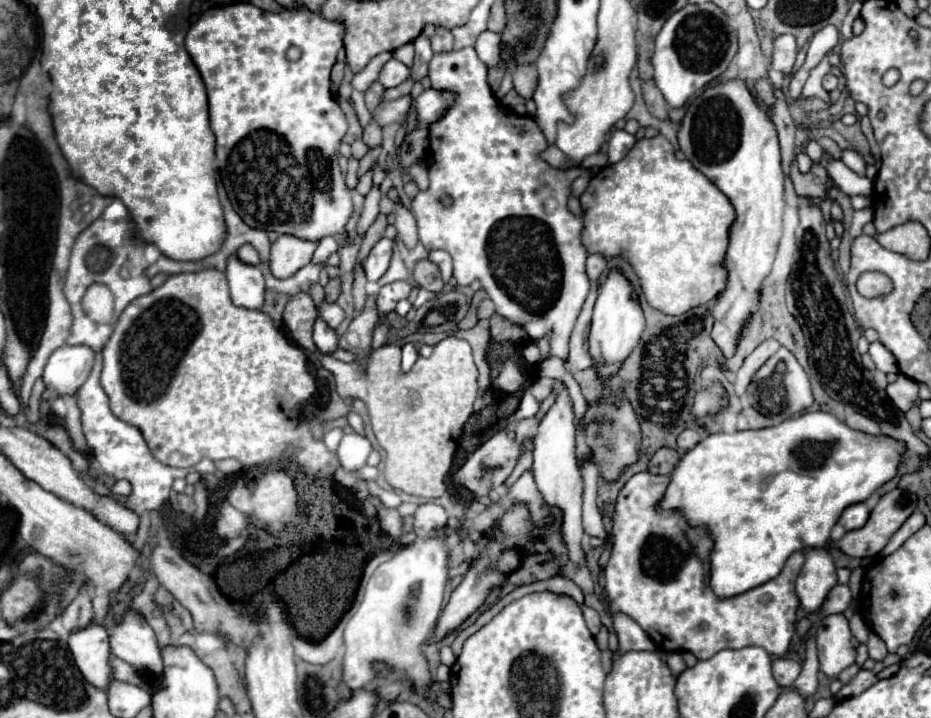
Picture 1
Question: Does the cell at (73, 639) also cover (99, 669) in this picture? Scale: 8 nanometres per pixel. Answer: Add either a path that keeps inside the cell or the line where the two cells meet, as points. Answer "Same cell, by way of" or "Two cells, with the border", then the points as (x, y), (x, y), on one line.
Same cell, by way of (90, 652)

